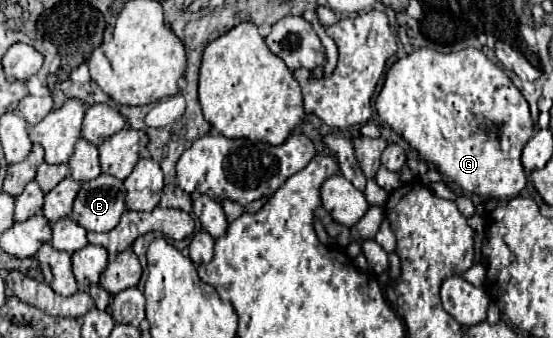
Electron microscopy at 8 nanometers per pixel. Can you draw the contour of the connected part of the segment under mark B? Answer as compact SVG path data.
M101 173L97 179L83 183L69 217L87 231L111 231L127 207L125 197L123 181Z

